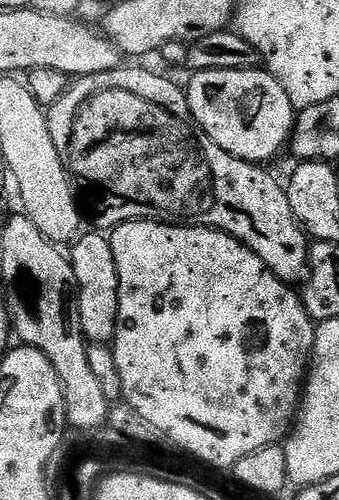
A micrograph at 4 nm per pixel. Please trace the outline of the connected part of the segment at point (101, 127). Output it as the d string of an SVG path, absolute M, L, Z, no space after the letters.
M110 70L100 74L85 74L76 77L68 85L59 101L50 107L52 115L59 114L63 106L83 106L79 110L79 115L75 118L75 123L71 126L71 147L65 150L65 165L72 177L77 182L77 198L80 203L91 213L91 218L96 222L98 229L103 232L110 232L123 222L142 222L144 220L158 220L168 224L187 223L192 226L210 226L217 230L223 230L226 234L231 234L245 248L249 248L261 259L267 267L275 273L281 281L288 284L295 284L306 275L307 251L309 249L309 238L298 220L293 216L293 208L289 208L289 196L287 195L284 183L278 182L273 175L262 165L254 162L246 162L240 158L235 158L229 152L225 152L213 141L207 133L195 124L195 119L191 116L191 109L187 103L187 96L182 85L178 86L175 82L170 82L167 78L162 78L159 74L154 74L151 70Z

